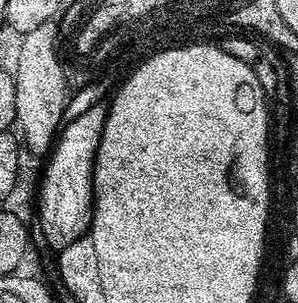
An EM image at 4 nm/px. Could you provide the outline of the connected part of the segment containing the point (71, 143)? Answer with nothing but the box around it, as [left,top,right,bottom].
[37,100,108,251]

